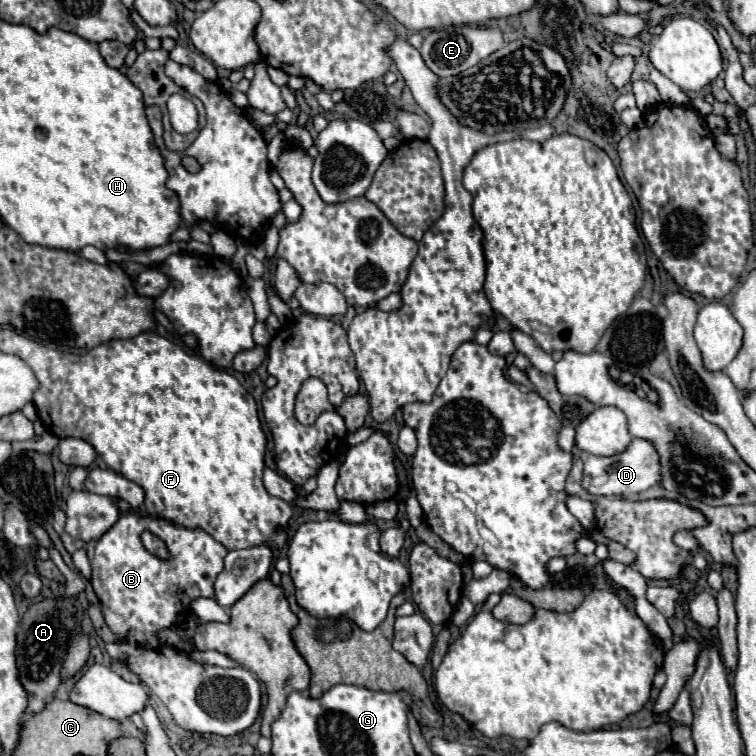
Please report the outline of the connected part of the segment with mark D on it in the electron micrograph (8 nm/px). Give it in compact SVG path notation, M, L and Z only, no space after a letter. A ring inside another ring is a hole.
M634 438L630 448L622 454L602 458L602 456L588 456L584 462L584 478L582 486L590 494L596 496L616 496L616 498L634 498L640 492L656 486L660 482L660 462L658 452L654 446L642 438Z

